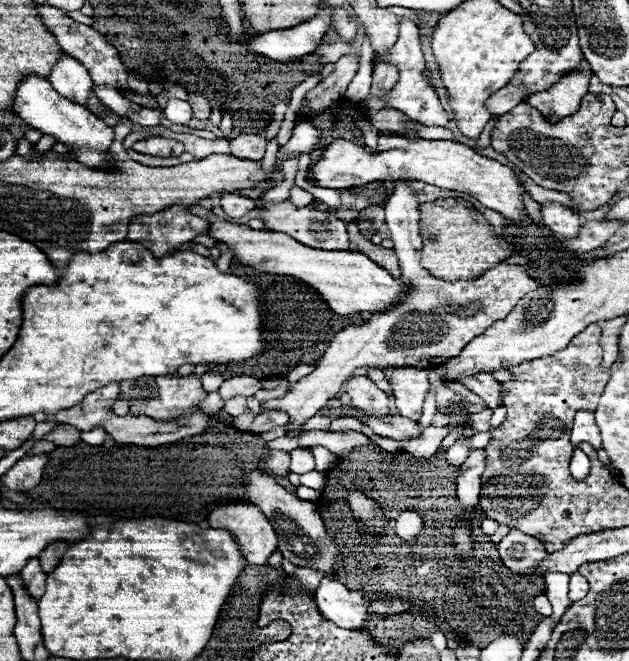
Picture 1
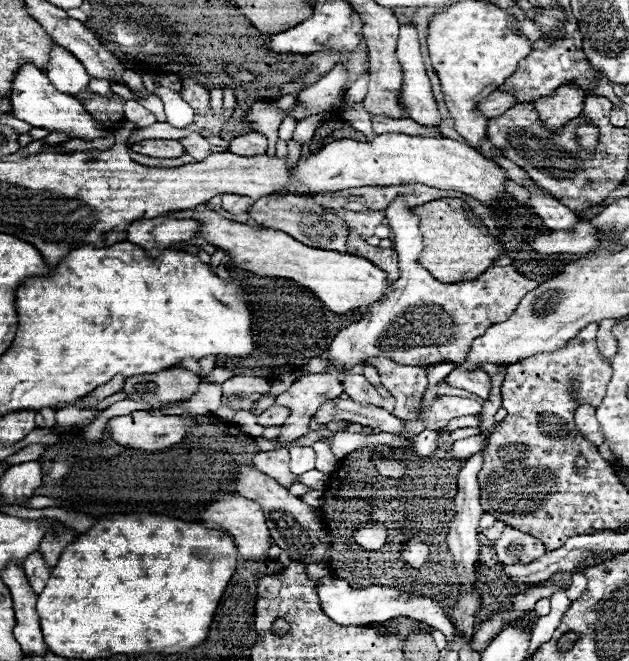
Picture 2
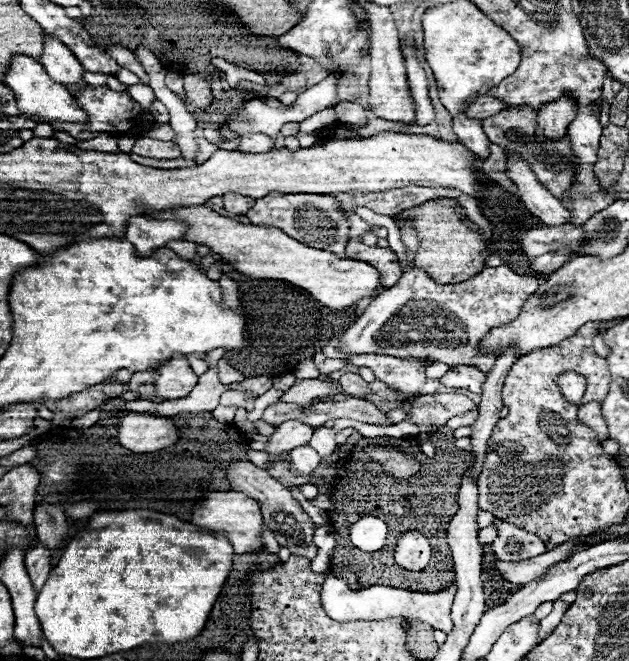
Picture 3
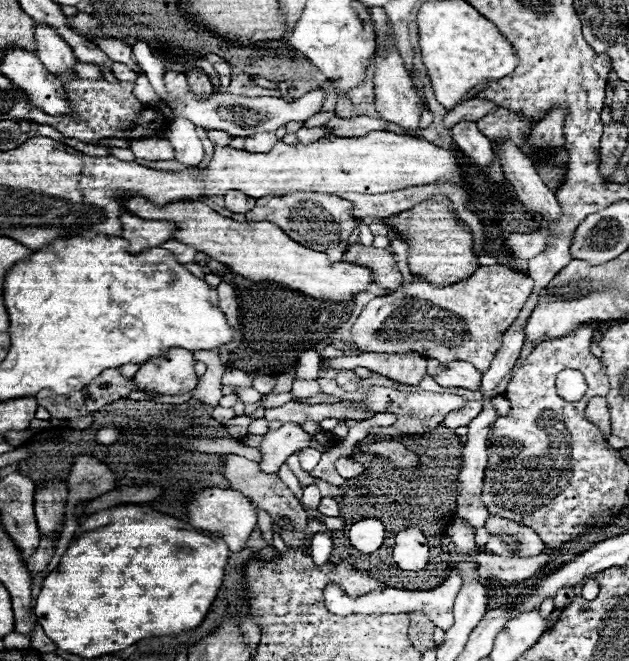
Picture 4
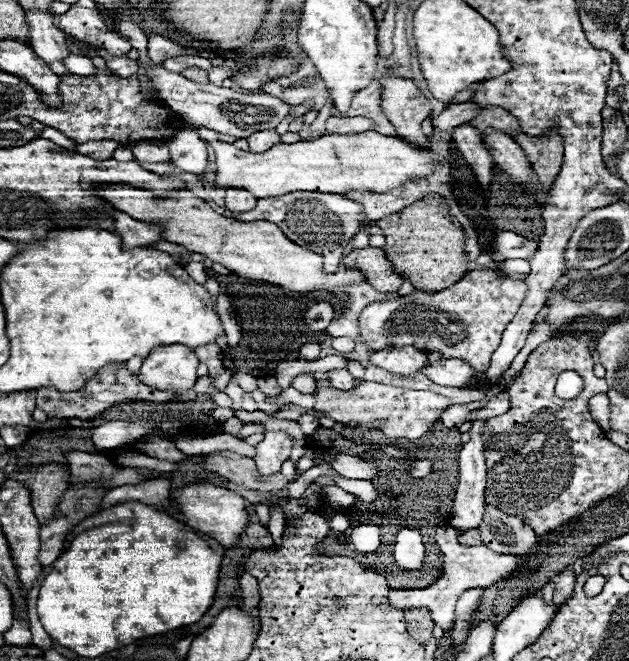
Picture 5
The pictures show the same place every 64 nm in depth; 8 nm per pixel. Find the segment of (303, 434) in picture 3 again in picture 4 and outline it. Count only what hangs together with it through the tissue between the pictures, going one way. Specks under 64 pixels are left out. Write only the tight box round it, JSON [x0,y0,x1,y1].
[260,424,310,474]

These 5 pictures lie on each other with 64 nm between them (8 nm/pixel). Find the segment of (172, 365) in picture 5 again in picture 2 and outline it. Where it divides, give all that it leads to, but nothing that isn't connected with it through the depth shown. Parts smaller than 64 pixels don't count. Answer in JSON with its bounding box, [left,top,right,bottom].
[124,368,200,404]

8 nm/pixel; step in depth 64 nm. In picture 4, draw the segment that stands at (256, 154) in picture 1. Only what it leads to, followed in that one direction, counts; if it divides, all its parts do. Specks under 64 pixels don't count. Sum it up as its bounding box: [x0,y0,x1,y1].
[246,132,278,152]

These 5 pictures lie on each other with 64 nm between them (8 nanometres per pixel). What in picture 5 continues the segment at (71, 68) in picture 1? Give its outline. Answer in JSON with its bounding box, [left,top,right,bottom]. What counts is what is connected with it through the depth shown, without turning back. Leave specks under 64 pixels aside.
[26,8,70,62]

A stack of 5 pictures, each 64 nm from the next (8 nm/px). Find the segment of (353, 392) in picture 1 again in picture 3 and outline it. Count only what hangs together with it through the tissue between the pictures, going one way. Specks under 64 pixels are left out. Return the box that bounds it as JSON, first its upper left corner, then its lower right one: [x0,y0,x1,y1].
[340,372,372,398]

